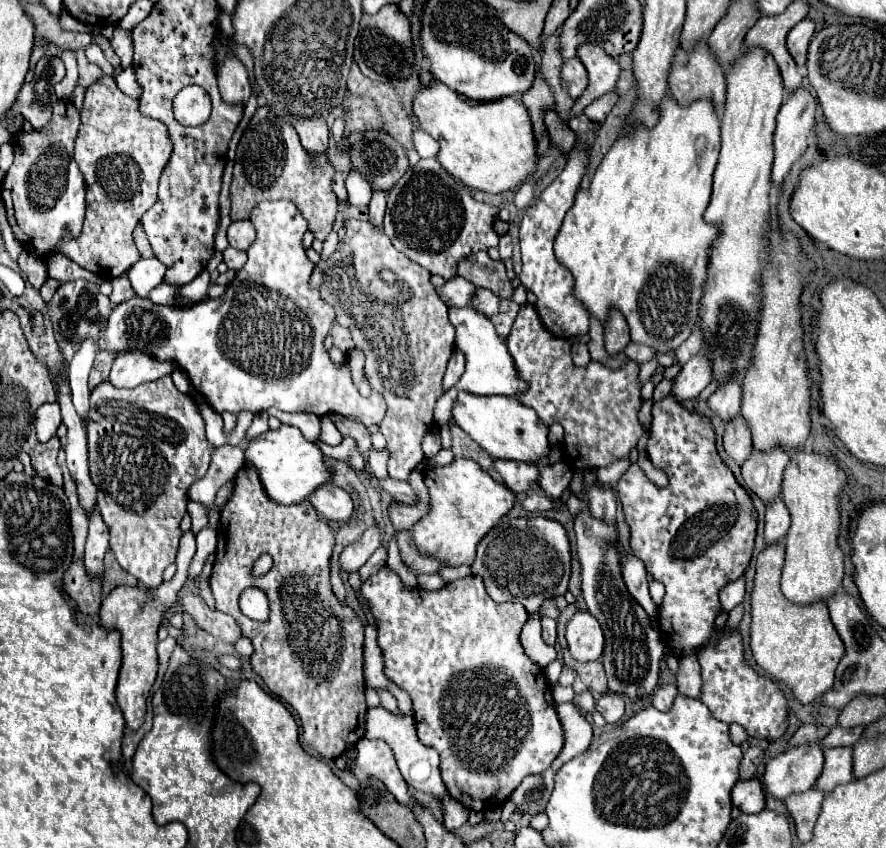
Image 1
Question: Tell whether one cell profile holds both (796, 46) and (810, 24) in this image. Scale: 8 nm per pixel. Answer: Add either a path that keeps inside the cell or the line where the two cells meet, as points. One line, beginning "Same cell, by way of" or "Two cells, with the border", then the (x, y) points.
Same cell, by way of (805, 36)

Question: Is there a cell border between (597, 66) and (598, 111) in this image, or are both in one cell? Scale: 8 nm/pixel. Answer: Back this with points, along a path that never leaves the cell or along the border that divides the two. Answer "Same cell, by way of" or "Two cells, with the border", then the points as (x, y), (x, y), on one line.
Two cells, with the border (584, 112), (584, 109), (588, 107), (590, 103), (596, 102), (598, 99), (601, 99), (604, 95), (607, 95), (610, 91), (615, 90)

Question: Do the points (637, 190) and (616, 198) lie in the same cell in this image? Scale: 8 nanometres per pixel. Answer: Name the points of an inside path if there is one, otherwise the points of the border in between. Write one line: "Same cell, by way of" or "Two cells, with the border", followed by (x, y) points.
Same cell, by way of (627, 195)

